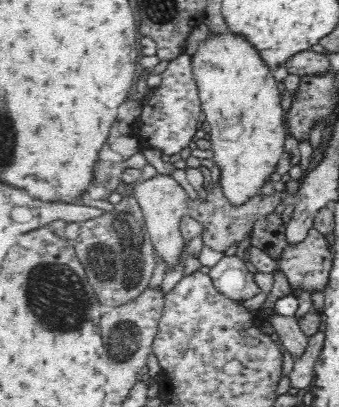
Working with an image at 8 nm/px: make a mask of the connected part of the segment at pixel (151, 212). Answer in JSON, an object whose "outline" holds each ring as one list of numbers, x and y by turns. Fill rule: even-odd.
{"outline":[[157,174,156,177,146,181,137,181,132,195,143,211,145,226,150,234,155,256,165,262,168,273,181,263,183,248,186,244,179,227,182,218,187,213,186,199,188,199,188,195,170,174]]}

